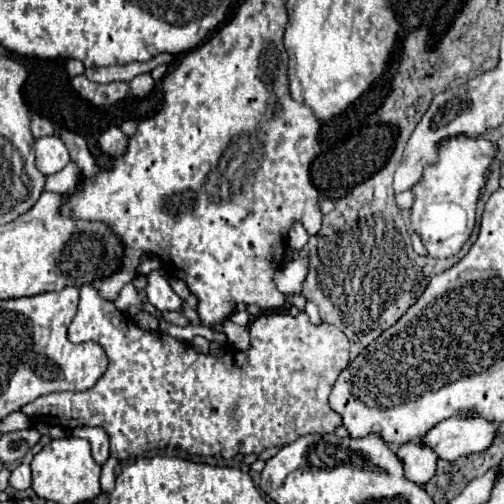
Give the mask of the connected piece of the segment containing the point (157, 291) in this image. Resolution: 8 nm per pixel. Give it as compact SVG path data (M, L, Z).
M158 268L150 274L146 274L148 278L148 284L146 284L146 294L148 294L148 302L156 308L156 310L176 310L180 312L180 306L182 306L182 300L180 296L170 288L168 284L168 276L166 276L166 270L164 268Z

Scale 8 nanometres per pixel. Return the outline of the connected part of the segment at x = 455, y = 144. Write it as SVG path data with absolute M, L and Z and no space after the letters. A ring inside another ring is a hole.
M458 134L438 144L438 160L424 168L422 178L414 184L414 204L410 222L414 232L422 238L430 258L448 258L458 254L474 230L476 202L486 184L488 170L494 162L498 146L486 138L470 138Z

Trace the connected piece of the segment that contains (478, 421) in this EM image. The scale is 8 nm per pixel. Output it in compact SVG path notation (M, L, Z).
M448 418L426 432L422 444L432 448L438 458L456 460L464 454L486 450L496 434L494 422L484 418Z

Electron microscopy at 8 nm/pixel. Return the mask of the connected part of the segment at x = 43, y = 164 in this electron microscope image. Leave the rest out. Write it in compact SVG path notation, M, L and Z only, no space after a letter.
M58 134L36 140L36 168L44 176L60 172L68 162L70 162L68 148L64 146Z

